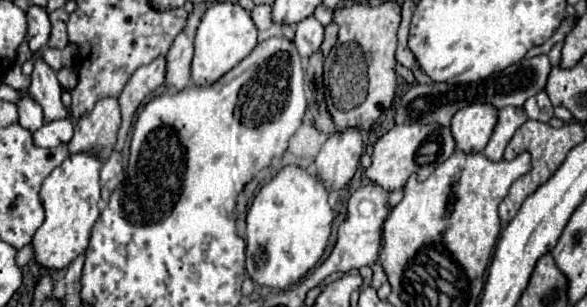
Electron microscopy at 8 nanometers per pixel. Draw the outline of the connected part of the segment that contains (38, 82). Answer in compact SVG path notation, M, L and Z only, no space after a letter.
M40 52L34 54L34 70L30 76L28 94L44 108L44 120L46 122L60 120L60 118L68 116L64 104L60 102L62 88L56 80L56 72L44 62Z

